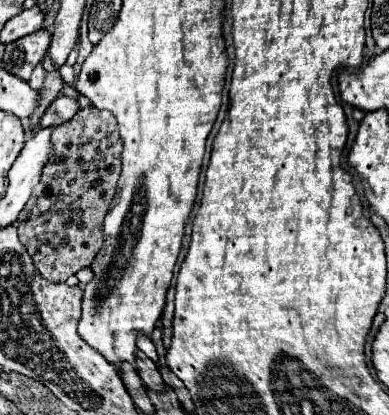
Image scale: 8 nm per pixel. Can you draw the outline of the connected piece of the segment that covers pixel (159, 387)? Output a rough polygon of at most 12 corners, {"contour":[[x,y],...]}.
{"contour":[[142,351],[136,353],[136,369],[144,385],[156,393],[166,393],[156,363]]}

